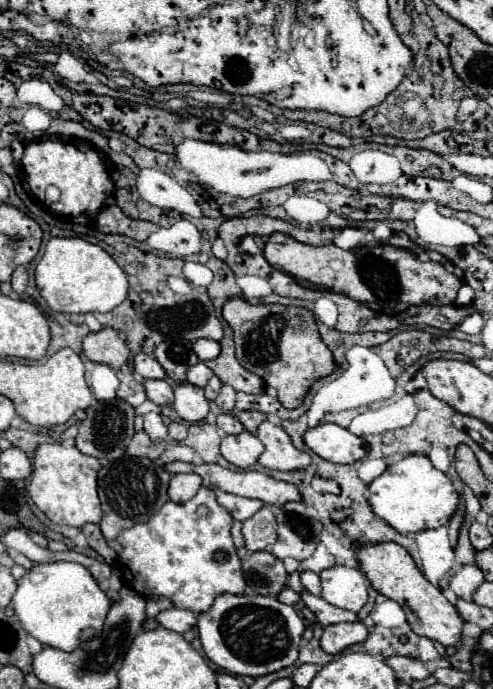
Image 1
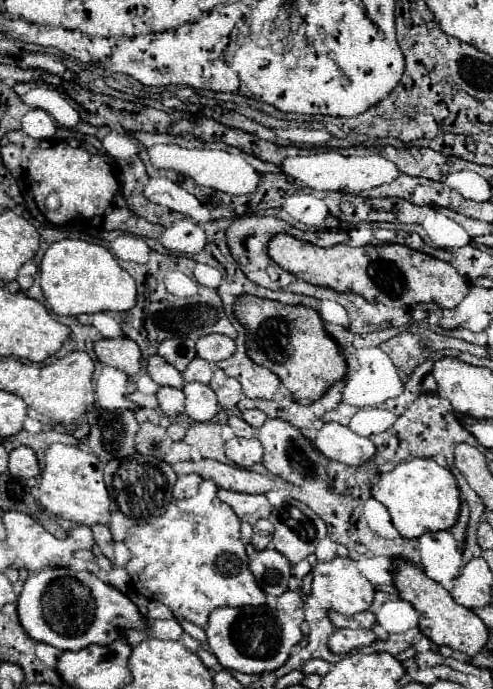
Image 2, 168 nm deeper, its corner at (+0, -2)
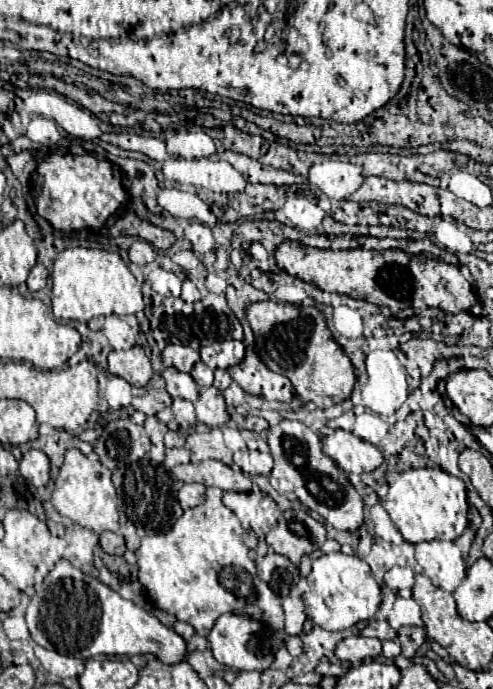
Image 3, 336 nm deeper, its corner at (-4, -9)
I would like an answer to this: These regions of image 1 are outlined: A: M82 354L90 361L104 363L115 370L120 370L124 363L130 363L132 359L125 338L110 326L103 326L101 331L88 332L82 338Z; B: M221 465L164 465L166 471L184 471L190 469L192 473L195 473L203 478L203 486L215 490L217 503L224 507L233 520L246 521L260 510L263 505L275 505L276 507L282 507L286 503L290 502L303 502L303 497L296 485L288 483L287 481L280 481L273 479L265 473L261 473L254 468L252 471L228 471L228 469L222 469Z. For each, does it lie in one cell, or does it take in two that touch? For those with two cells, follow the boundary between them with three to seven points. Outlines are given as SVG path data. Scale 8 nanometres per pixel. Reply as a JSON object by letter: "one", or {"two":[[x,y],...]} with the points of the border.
{"A":"one","B":{"two":[[216,491],[218,489],[224,490],[240,496],[257,498],[265,503]]}}

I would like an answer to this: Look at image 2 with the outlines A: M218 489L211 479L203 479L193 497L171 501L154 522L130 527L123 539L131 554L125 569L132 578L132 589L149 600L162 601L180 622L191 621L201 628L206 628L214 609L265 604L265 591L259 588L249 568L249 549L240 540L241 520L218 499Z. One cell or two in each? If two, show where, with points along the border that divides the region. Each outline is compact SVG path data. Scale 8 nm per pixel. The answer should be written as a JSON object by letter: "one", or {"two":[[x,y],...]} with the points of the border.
{"A":"one"}

